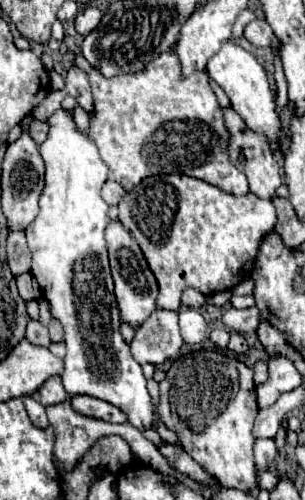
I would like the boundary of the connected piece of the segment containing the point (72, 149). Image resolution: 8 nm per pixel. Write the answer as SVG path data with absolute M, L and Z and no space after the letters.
M59 108L45 124L49 126L49 134L39 146L45 162L45 188L39 198L39 214L27 226L25 234L33 254L31 274L39 282L53 318L65 328L67 356L61 374L63 386L69 396L87 394L111 402L139 430L155 428L153 422L159 414L153 410L145 376L119 332L121 320L105 242L109 206L101 198L107 166L99 158L95 142L85 132L79 132L71 112Z

